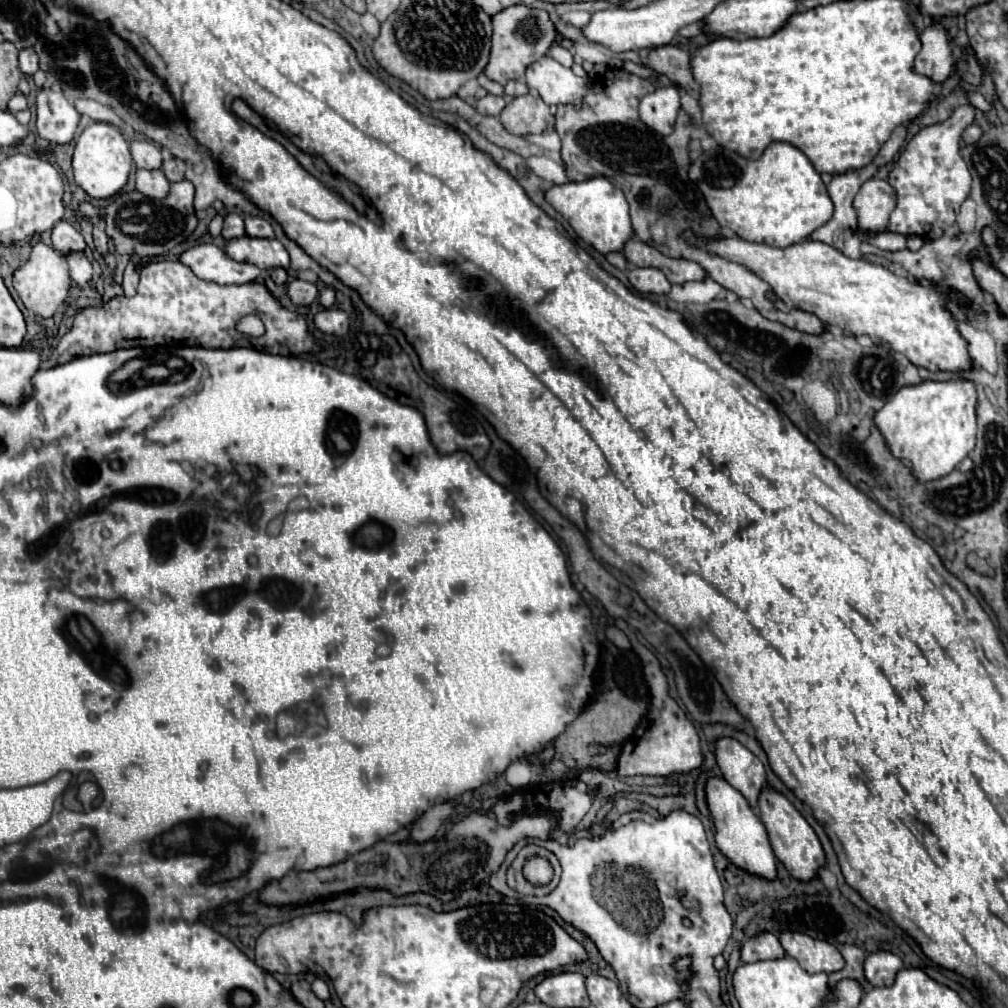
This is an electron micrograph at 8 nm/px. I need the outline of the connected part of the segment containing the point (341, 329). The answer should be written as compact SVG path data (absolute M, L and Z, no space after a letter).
M329 308L329 310L321 310L315 314L313 324L317 330L325 332L325 334L335 334L335 336L345 336L349 332L351 320L345 312Z

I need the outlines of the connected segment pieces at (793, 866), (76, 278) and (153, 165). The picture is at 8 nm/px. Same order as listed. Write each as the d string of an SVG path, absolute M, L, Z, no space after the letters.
M763 790L759 796L759 814L761 822L767 828L771 846L775 856L785 864L789 874L801 882L809 882L817 876L821 868L825 868L825 852L821 848L821 842L813 828L807 824L807 820L797 812L797 808L779 792L775 790Z
M69 252L65 260L69 262L69 276L73 278L73 282L77 282L79 286L85 286L91 282L93 268L83 252Z
M133 140L129 144L129 150L131 150L131 158L133 158L133 162L135 162L137 168L157 170L163 164L161 146L157 146L151 140Z

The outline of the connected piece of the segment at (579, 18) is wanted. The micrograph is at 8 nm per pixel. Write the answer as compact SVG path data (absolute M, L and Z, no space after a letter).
M563 10L561 14L561 20L565 22L565 24L571 24L571 26L577 26L577 28L581 28L581 26L585 26L587 22L589 22L589 12L579 12L579 10Z

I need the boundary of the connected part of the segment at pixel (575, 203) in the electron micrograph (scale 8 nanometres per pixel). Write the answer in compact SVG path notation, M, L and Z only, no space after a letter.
M589 178L583 182L567 182L565 186L551 186L545 192L545 200L571 224L575 234L593 246L597 252L617 252L633 236L633 226L629 220L629 206L621 192L607 178Z

